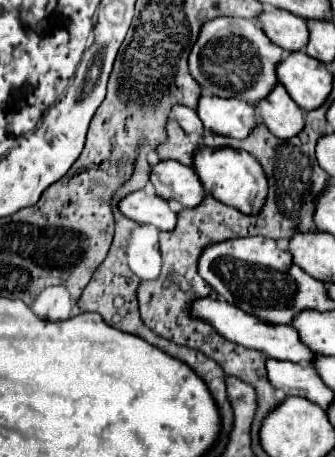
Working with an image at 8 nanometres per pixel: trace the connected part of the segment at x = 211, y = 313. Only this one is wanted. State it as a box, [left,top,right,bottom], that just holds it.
[189,296,311,362]

